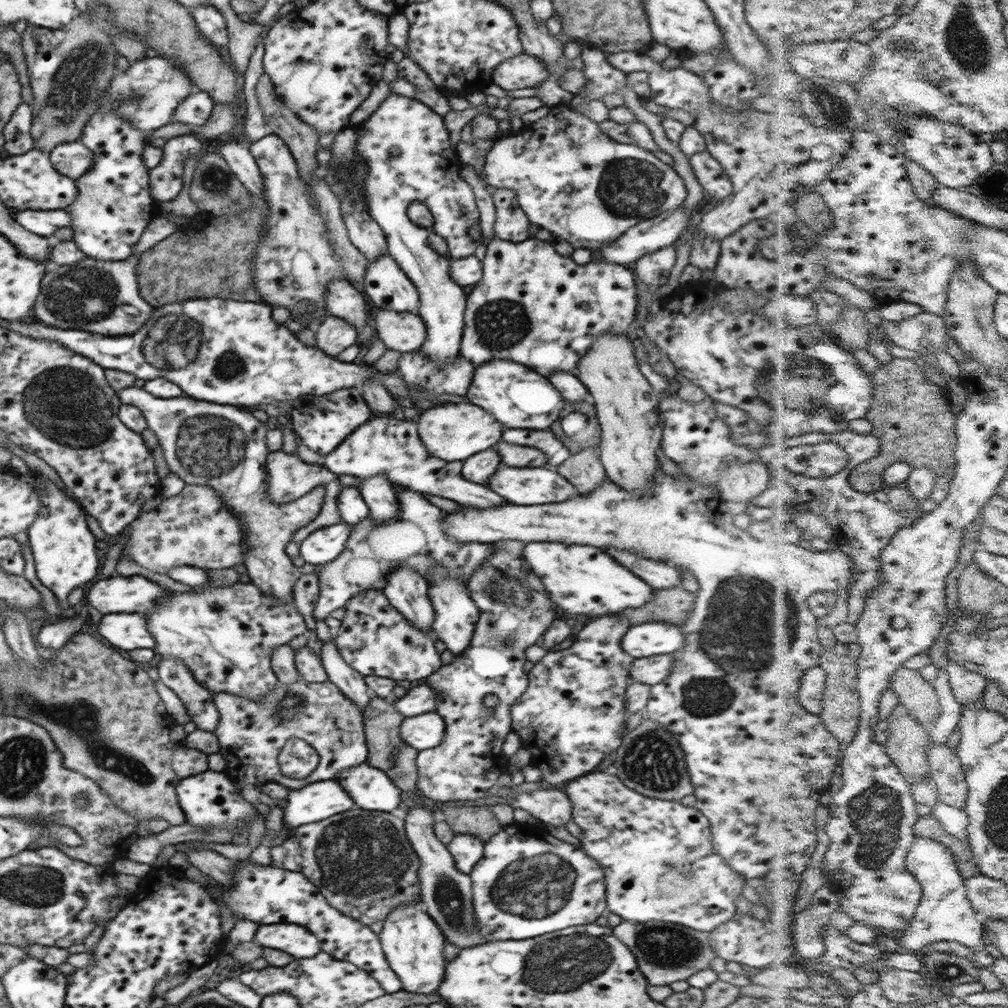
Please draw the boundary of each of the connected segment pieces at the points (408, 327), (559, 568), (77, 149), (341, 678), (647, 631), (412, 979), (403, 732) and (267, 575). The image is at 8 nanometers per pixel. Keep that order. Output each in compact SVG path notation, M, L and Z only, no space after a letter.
M376 310L371 324L376 329L375 338L396 352L416 351L426 340L427 328L424 321L410 312Z
M525 543L523 557L529 569L542 581L550 592L551 602L566 614L612 614L624 608L640 608L654 598L654 590L645 580L622 566L604 550L582 544Z
M77 139L55 146L48 155L54 169L74 181L88 173L94 153Z
M333 640L326 641L320 652L327 681L332 682L344 696L352 699L352 702L357 704L358 710L364 714L372 697L364 677L346 664Z
M650 622L629 628L622 637L620 648L632 658L642 659L673 654L684 647L684 642L685 636L681 627L664 622Z
M419 899L410 904L401 904L384 920L384 928L379 935L382 950L389 967L396 973L406 992L416 994L437 994L436 990L445 975L447 961L442 955L445 947L445 936L426 912L425 904Z
M431 711L422 715L406 717L398 730L402 740L417 751L438 746L445 735L442 716Z
M135 385L120 389L117 392L121 404L128 403L137 406L144 415L147 427L156 433L162 446L162 454L168 463L170 472L177 474L185 484L199 484L211 486L225 502L234 516L243 522L245 530L245 566L251 582L262 590L269 592L281 602L293 602L293 586L303 575L302 569L292 563L292 559L285 551L291 536L299 528L306 526L320 512L325 488L317 486L308 494L292 503L275 504L267 495L266 457L270 454L266 442L266 422L258 421L252 411L242 412L234 406L220 406L220 404L206 404L202 400L192 398L162 398L152 396L143 388Z

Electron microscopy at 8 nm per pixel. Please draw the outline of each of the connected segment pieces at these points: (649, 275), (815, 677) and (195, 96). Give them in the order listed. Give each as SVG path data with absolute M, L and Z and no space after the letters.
M670 245L656 252L641 256L631 264L634 274L653 288L664 286L670 270L676 262L676 245Z
M819 665L807 672L802 684L802 704L809 712L818 716L824 712L828 678L827 671Z
M198 90L196 93L190 93L178 104L171 122L182 122L199 127L210 118L214 105L207 92Z

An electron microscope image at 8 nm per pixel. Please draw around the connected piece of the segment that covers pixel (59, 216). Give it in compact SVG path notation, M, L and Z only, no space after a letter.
M66 209L24 210L16 212L14 220L38 236L52 239L58 229L70 227L71 218Z

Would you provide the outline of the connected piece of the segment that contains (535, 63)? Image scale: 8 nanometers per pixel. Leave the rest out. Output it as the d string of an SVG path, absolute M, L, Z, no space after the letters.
M526 53L503 60L491 75L493 82L506 91L534 87L550 78L545 64Z

